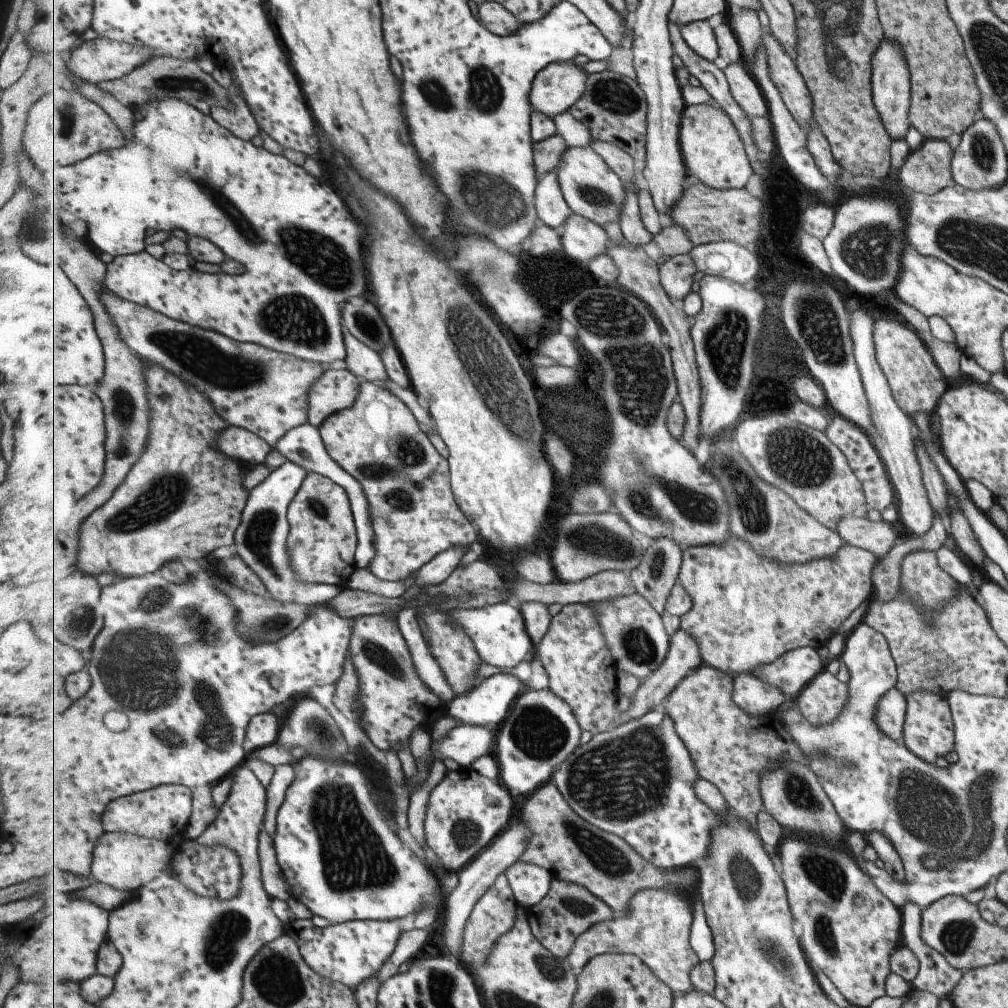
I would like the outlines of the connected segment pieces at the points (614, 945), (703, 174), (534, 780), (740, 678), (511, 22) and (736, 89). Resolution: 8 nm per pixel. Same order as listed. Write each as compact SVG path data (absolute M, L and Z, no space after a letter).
M641 890L631 900L630 913L626 913L624 917L617 914L617 917L599 922L587 930L577 940L567 960L575 972L580 974L594 957L614 953L634 955L641 958L674 991L675 997L682 997L695 990L690 975L701 962L690 944L694 924L692 902L689 894L679 891Z
M702 103L701 105L687 105L682 115L680 126L680 140L682 158L686 164L686 172L690 179L701 182L707 187L718 190L743 189L749 182L751 174L754 174L753 165L746 152L746 140L741 136L739 128L734 126L733 119L727 112L720 110L713 103Z
M549 689L524 691L515 700L503 724L497 728L493 758L499 766L501 783L510 794L515 794L515 798L531 796L581 746L582 732L569 704L559 696Z
M749 673L734 676L734 702L749 715L771 715L786 703L785 697L776 687L759 681Z
M488 1L483 5L478 6L480 22L487 26L493 34L499 34L505 37L506 35L515 35L517 30L523 26L503 4L496 1Z
M731 64L724 72L732 98L747 115L770 116L770 108L765 100L765 95L745 64Z

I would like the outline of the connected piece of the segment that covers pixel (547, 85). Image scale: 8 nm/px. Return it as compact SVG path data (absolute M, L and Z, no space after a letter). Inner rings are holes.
M574 63L551 64L535 78L530 93L534 112L554 116L571 109L587 90L590 75Z

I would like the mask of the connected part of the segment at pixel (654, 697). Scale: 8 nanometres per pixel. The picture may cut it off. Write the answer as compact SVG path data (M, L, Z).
M682 629L676 631L671 640L670 657L655 673L652 673L648 679L642 682L638 692L634 695L633 706L629 708L627 713L621 715L620 722L627 723L631 720L642 718L658 708L662 708L676 686L693 670L701 667L703 665L703 662L701 662L702 657L698 643Z

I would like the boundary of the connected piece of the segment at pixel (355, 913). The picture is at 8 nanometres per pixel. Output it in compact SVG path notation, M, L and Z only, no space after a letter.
M301 755L296 765L297 777L281 806L274 836L280 868L293 898L305 905L312 915L323 917L332 925L358 919L401 919L418 912L418 908L429 902L440 908L442 886L437 874L421 862L415 852L403 846L392 819L381 808L377 796L367 786L365 774L355 764Z

